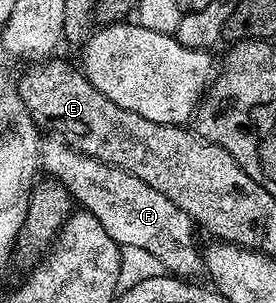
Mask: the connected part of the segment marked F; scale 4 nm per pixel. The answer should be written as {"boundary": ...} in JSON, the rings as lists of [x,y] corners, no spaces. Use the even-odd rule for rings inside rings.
{"boundary":[[[54,137],[42,140],[41,167],[55,182],[65,185],[72,200],[82,210],[101,221],[105,233],[109,233],[109,237],[113,237],[120,248],[146,249],[175,277],[195,277],[191,275],[201,271],[205,259],[201,251],[195,248],[195,235],[191,232],[193,220],[177,209],[177,205],[173,205],[165,193],[157,193],[153,185],[145,185],[141,177],[133,177],[133,173],[125,173],[125,169],[117,169],[82,155],[68,143],[62,143]]]}

